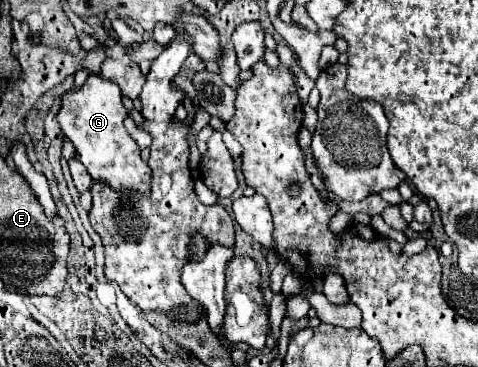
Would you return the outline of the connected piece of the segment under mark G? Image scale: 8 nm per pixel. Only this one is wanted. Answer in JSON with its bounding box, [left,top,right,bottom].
[56,74,152,198]

